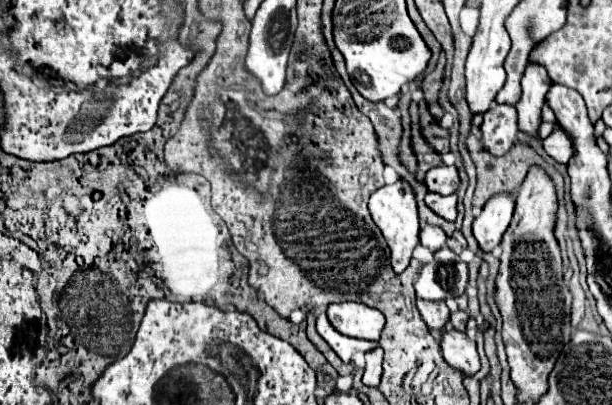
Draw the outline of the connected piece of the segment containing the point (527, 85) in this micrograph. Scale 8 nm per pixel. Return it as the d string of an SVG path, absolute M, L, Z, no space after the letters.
M529 63L521 85L523 85L523 95L521 95L519 103L515 105L519 131L523 131L531 137L539 137L537 129L541 125L541 109L543 109L545 93L549 91L551 79L547 77L547 71L541 65Z

